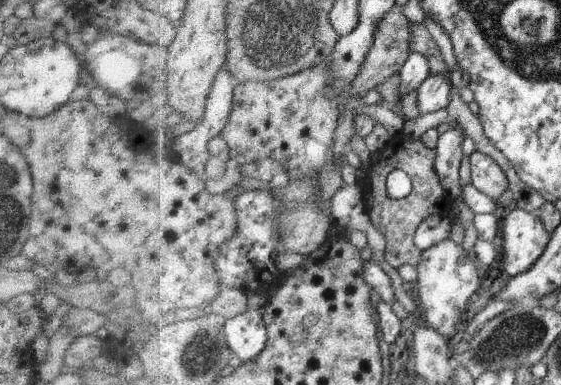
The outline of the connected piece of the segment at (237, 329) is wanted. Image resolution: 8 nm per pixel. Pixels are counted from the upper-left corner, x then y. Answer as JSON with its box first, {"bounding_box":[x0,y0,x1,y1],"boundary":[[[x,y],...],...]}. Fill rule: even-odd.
{"bounding_box":[223,309,270,363],"boundary":[[[262,309],[249,310],[230,319],[223,330],[230,349],[244,363],[253,363],[263,353],[270,338]]]}

